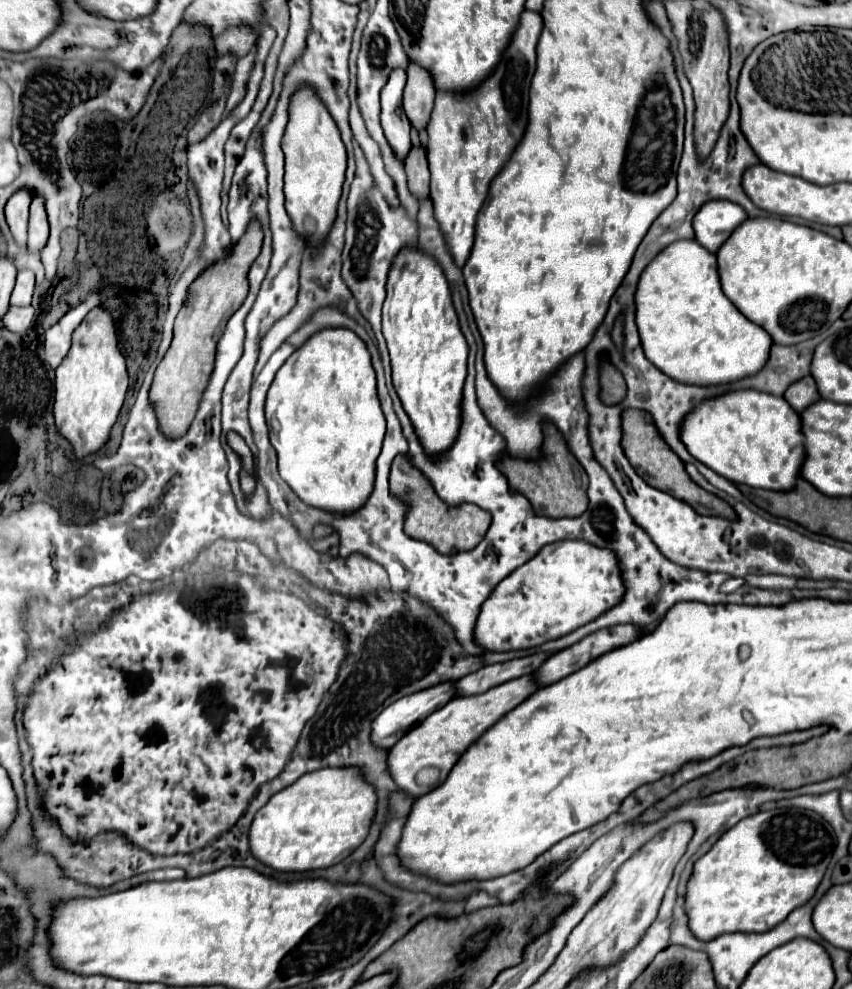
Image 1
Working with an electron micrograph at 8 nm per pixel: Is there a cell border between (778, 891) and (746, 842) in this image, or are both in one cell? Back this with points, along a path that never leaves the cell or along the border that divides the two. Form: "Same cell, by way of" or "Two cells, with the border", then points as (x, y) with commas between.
Same cell, by way of (775, 873), (759, 867)

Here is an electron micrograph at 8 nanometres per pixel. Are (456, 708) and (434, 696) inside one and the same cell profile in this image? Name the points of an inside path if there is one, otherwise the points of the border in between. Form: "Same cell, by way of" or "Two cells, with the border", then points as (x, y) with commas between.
Two cells, with the border (388, 750), (392, 749), (395, 743), (407, 731), (415, 727), (417, 723), (421, 723), (423, 719), (426, 719), (437, 709), (444, 707), (454, 698)

